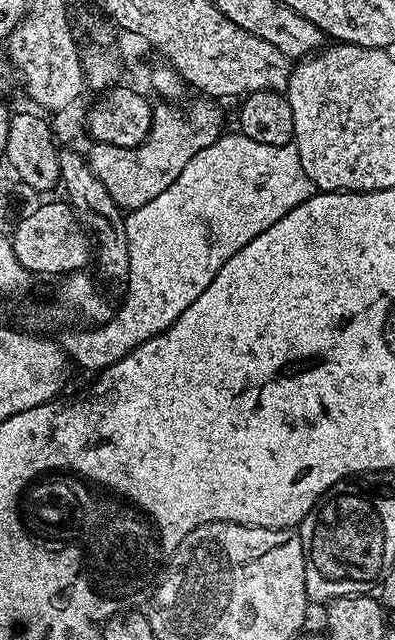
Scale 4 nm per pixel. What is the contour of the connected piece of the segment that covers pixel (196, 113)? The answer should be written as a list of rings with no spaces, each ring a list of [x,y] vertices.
[[[197,96],[194,103],[184,108],[178,103],[159,102],[153,106],[153,127],[148,137],[138,146],[116,146],[94,143],[88,151],[90,167],[96,173],[109,195],[118,207],[127,212],[146,205],[148,201],[166,189],[180,173],[188,161],[200,153],[202,148],[214,144],[223,134],[224,113],[222,105],[213,98]]]

